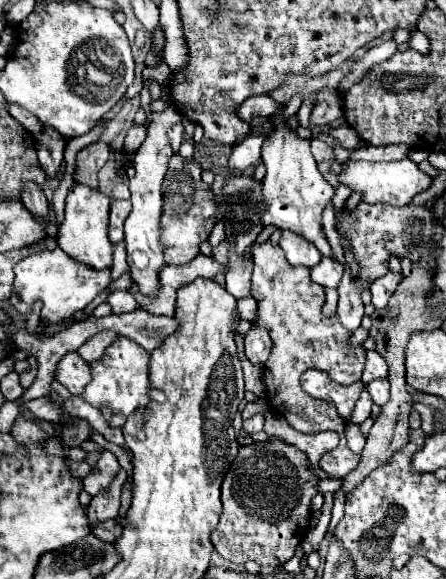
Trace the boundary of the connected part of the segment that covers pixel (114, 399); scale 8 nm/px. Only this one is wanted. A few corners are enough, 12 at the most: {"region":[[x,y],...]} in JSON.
{"region":[[130,338],[90,362],[82,398],[130,416],[150,398],[150,354]]}

